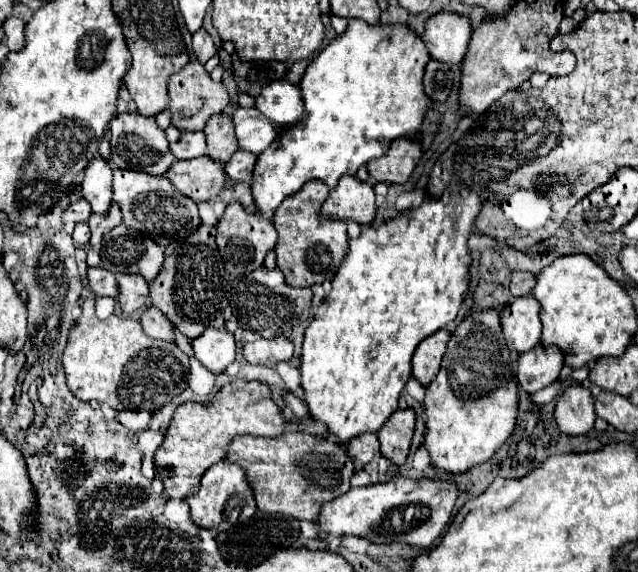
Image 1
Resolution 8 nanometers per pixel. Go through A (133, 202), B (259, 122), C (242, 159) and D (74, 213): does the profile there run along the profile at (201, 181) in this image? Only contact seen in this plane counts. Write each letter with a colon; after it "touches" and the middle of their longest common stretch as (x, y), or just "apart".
A: touches (179, 190)
B: apart
C: touches (225, 173)
D: apart

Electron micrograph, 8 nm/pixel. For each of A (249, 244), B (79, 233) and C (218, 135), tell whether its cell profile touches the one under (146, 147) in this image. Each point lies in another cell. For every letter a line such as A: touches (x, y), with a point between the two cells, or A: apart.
A: apart
B: apart
C: apart

